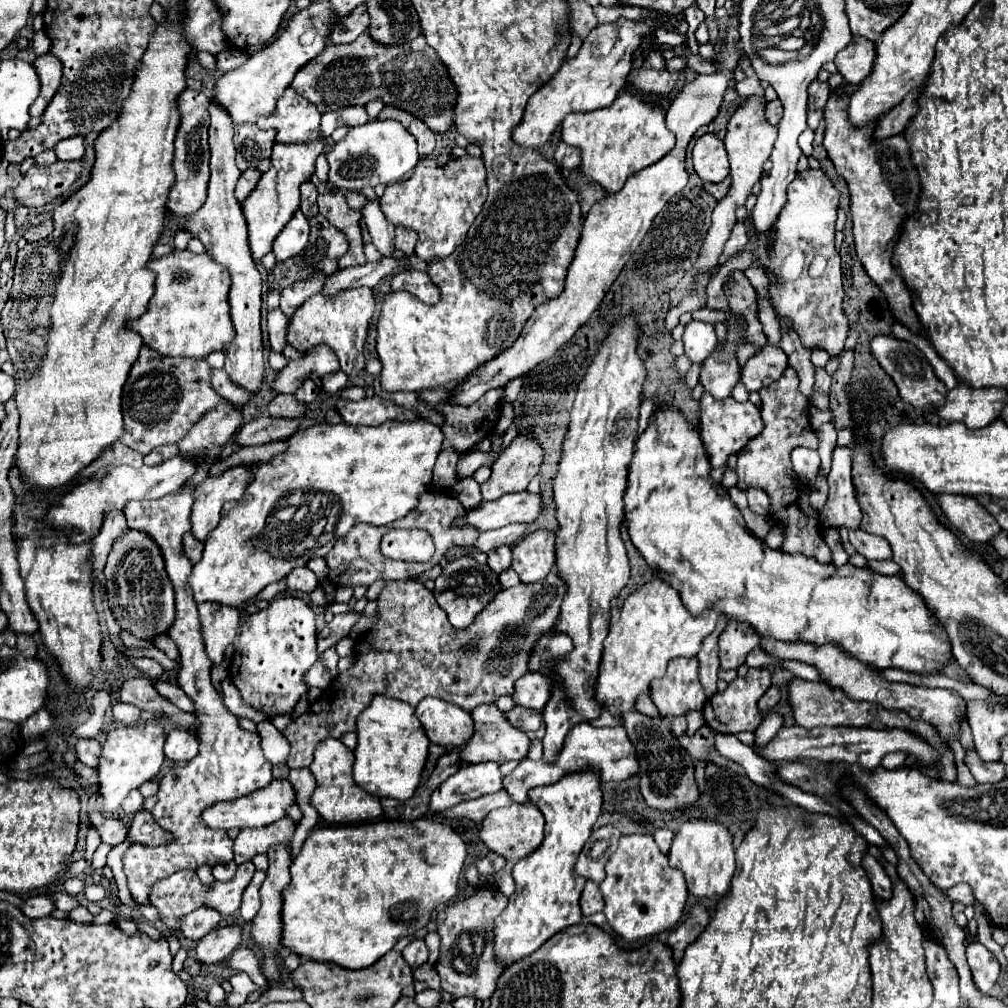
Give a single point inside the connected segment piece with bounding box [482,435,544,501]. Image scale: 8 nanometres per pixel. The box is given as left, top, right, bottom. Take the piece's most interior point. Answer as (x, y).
(519, 464)

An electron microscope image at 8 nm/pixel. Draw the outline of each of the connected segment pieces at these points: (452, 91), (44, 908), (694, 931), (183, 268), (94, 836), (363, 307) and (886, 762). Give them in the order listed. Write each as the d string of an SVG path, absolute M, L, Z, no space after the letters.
M362 33L354 43L326 45L318 59L312 59L298 71L290 87L314 103L320 113L338 111L348 105L366 105L368 101L382 99L386 105L404 109L422 119L432 131L446 135L452 127L452 107L456 105L456 85L448 77L446 67L438 55L430 51L426 39L420 35L406 45L384 47Z
M32 895L20 905L20 911L30 919L46 917L52 913L52 909L54 909L54 903L46 895Z
M696 905L690 913L690 917L686 921L682 921L666 939L666 945L672 949L672 957L676 963L680 963L680 959L684 957L684 951L690 943L694 943L698 939L698 935L706 929L710 921L710 913L706 911L704 905Z
M174 249L170 255L154 259L150 269L156 271L156 293L148 311L128 325L142 335L144 345L160 355L202 359L212 351L222 351L234 339L228 305L230 275L226 275L226 267L214 263L208 253L196 255L188 249Z
M89 824L88 833L86 837L86 851L84 854L84 859L89 865L91 865L93 854L100 844L100 837L96 829L94 829L94 827Z
M370 287L346 289L334 297L324 297L322 293L312 295L290 319L288 323L288 343L296 351L308 351L314 345L328 345L348 377L356 377L364 369L364 345L368 335L368 323L374 315L376 299Z
M890 753L890 755L884 755L882 757L882 767L896 769L896 767L904 765L904 761L906 761L906 755L904 753Z

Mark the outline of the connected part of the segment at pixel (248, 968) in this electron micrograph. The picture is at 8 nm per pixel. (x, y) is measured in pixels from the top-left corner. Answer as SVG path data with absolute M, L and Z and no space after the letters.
M240 947L232 953L230 957L230 967L236 969L236 971L244 971L248 973L248 977L260 987L260 989L268 989L270 983L268 979L262 975L260 967L258 967L258 957L254 951L250 951L248 947Z

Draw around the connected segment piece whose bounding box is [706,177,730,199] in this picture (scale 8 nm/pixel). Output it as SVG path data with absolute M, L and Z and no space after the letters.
M726 177L720 183L706 183L706 191L710 191L716 199L722 199L722 195L726 195L728 189L730 189L730 177Z

